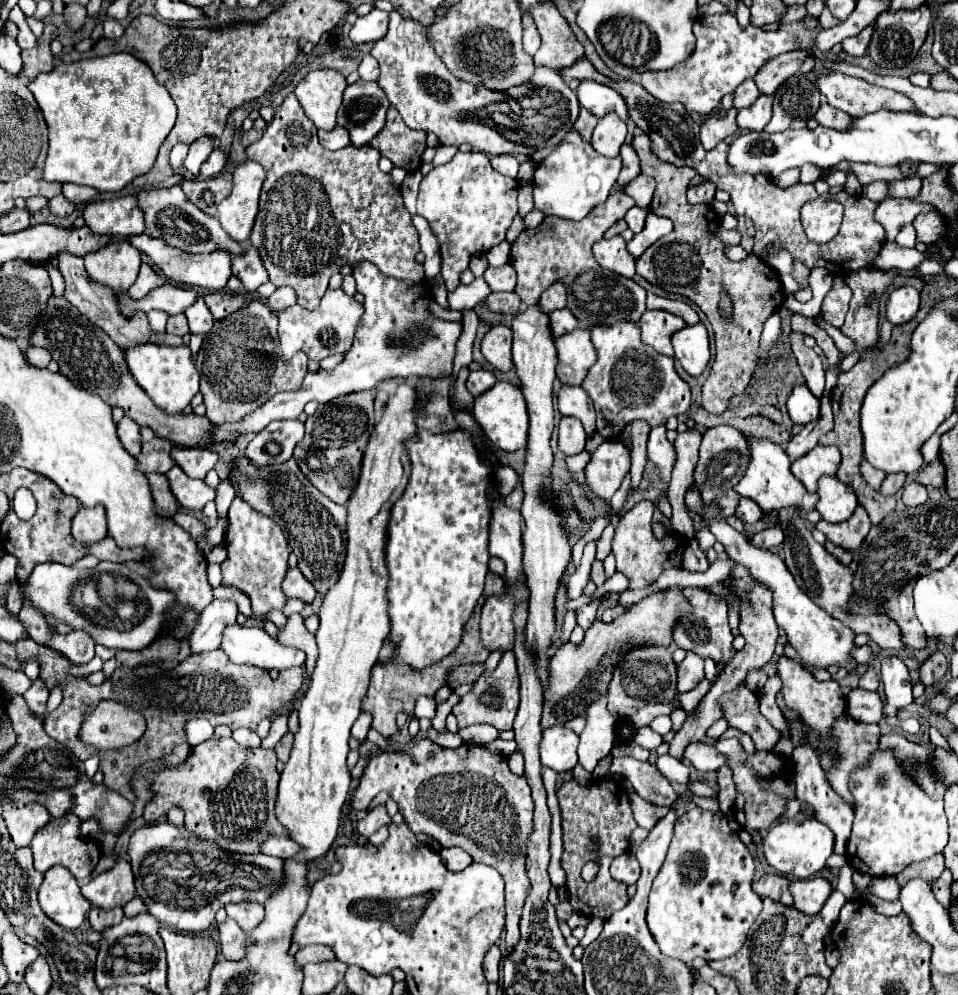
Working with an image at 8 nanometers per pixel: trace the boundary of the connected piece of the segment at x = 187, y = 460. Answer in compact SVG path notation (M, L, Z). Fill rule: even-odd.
M174 445L172 455L174 455L176 465L180 465L194 479L204 479L206 473L218 461L218 453L212 453L212 451L206 451L206 449L198 449L198 447Z

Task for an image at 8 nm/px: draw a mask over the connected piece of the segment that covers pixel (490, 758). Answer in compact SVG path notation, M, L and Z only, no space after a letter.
M422 739L412 751L382 751L382 753L378 753L378 755L374 755L374 757L368 761L366 769L364 769L364 775L362 775L360 785L358 785L358 789L356 789L356 793L354 793L354 799L352 799L352 807L354 807L354 809L366 809L366 807L370 805L370 801L372 801L380 791L386 791L386 793L398 803L400 813L402 813L404 819L406 819L406 825L408 825L414 833L426 833L426 835L438 839L438 843L440 843L442 847L462 847L464 851L468 851L468 853L472 855L472 859L474 859L476 863L490 865L490 867L494 867L494 869L504 877L504 881L506 881L506 937L504 937L504 941L506 941L506 951L512 953L512 951L516 949L516 945L520 943L520 917L522 917L522 907L524 907L524 903L526 903L526 899L528 899L528 895L530 895L530 879L528 879L528 875L526 875L526 849L528 849L530 833L534 831L534 821L532 821L532 817L534 817L534 801L532 801L530 787L528 787L526 779L520 777L520 775L514 775L514 773L510 771L508 759L506 759L504 755L488 753L488 751L484 751L480 745L462 743L458 749L446 749L446 747L436 745L436 743L430 741L430 739Z

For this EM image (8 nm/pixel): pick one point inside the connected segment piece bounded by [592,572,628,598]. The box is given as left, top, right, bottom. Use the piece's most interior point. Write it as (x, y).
(614, 584)

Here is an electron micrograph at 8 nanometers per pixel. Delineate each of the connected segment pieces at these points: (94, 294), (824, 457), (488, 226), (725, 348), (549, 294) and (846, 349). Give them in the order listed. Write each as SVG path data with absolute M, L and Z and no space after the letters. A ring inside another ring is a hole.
M62 253L58 257L58 269L60 273L64 275L66 279L66 301L72 303L78 311L82 311L82 315L86 315L90 319L90 323L94 325L100 325L100 329L116 343L120 345L120 349L126 351L126 347L136 347L136 345L142 345L142 343L156 343L156 345L182 345L182 339L180 337L174 337L174 335L168 335L168 333L158 333L154 335L148 327L148 319L146 319L146 313L138 311L134 313L130 319L126 319L122 313L120 313L120 307L118 307L118 299L114 297L114 293L110 289L104 289L102 285L98 283L92 283L88 279L88 273L84 271L84 261L76 255L70 255L70 253Z
M814 447L810 453L792 463L792 473L810 493L816 493L822 475L836 475L840 467L840 451L836 447Z
M458 151L450 163L434 167L422 179L418 215L430 223L438 237L442 255L440 273L448 291L454 291L460 285L460 273L468 269L468 261L474 253L490 251L494 245L504 241L508 227L518 215L516 195L518 181L494 171L490 159L478 151Z
M648 135L634 137L632 145L638 151L638 157L642 159L642 173L654 177L658 183L650 209L674 221L674 231L662 237L658 243L654 243L650 249L646 249L640 259L636 259L636 273L652 285L662 287L664 291L692 299L706 313L716 337L716 359L710 377L702 387L702 407L710 413L722 413L726 411L728 401L734 395L742 393L752 379L752 373L760 361L758 341L762 335L762 327L766 319L772 313L776 313L784 301L782 283L776 271L754 255L742 261L730 261L724 255L722 241L714 237L720 217L714 213L710 205L709 211L706 211L707 206L690 205L686 199L688 185L692 177L696 177L696 171L692 167L676 167L668 161L658 159L658 155L650 147ZM720 289L726 289L734 299L732 323L728 323L718 313Z
M562 281L554 283L552 287L548 287L548 289L540 295L540 305L542 305L542 309L544 309L546 313L550 313L550 311L554 311L554 309L566 307L566 293L568 293L568 287L566 287Z
M814 317L814 321L820 325L820 327L824 327L826 331L828 331L828 335L834 339L834 343L836 343L836 347L840 349L840 353L842 353L842 357L846 357L848 353L852 353L852 351L856 351L856 343L850 339L850 337L846 337L840 329L836 329L836 327L832 327L830 323L824 323L824 321L820 321L818 317Z

